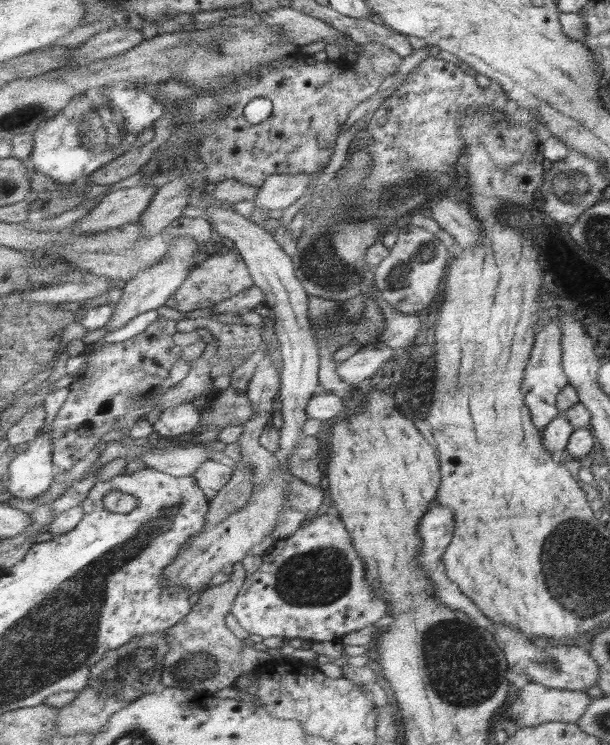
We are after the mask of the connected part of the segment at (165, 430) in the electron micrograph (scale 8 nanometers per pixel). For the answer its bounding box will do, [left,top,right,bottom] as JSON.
[153,403,202,438]

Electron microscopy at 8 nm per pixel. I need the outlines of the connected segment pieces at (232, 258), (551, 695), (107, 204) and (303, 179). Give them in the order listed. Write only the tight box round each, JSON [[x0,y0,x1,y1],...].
[[166,250,255,313],[499,683,593,729],[75,183,159,231],[255,174,311,214]]

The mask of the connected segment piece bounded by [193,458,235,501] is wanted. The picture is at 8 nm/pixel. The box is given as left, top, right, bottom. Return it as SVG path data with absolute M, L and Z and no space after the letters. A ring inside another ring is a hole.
M212 458L205 461L195 472L199 487L205 491L207 499L213 500L221 492L221 489L233 478L234 467L221 464L218 460Z

